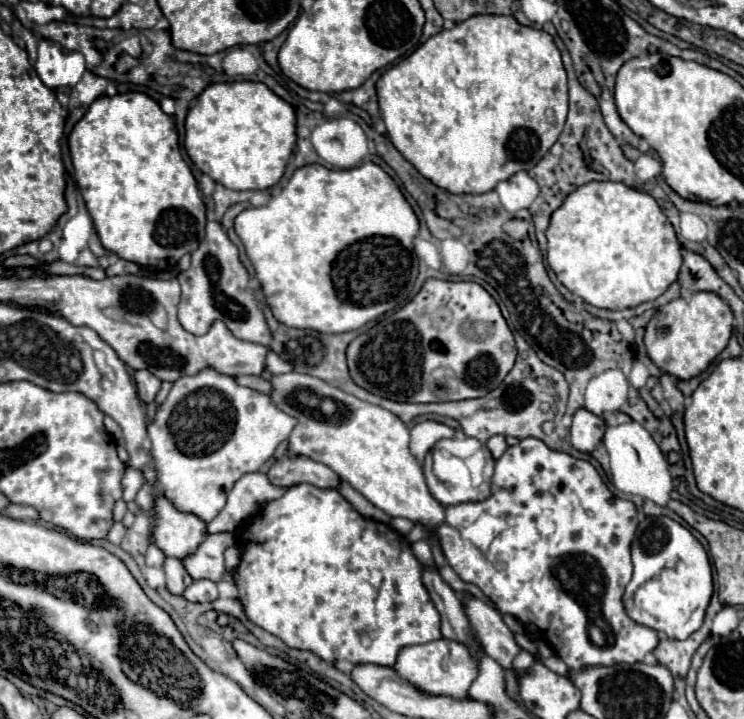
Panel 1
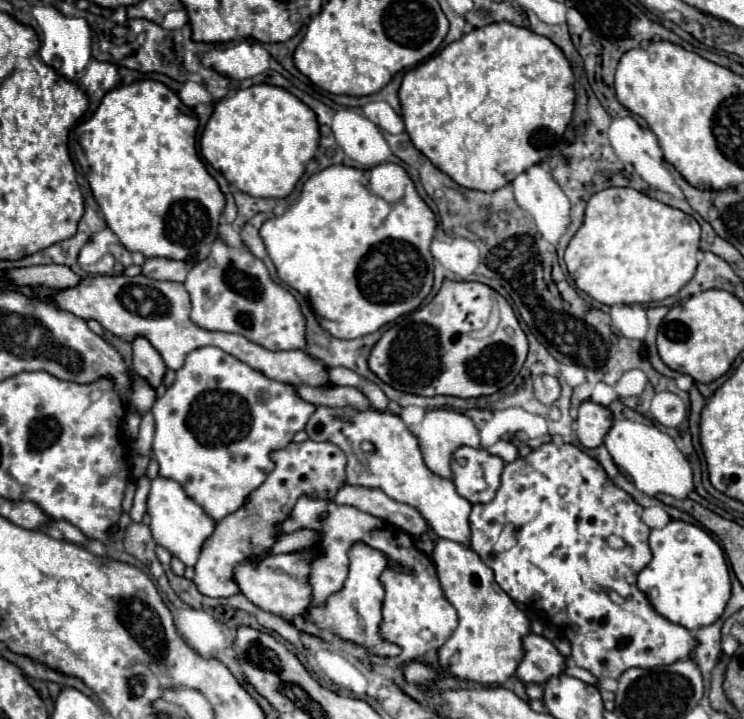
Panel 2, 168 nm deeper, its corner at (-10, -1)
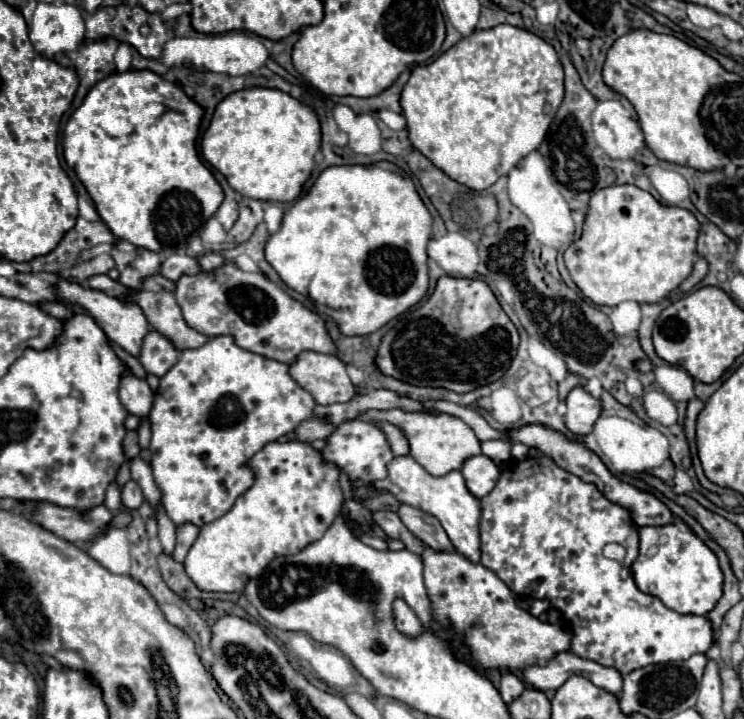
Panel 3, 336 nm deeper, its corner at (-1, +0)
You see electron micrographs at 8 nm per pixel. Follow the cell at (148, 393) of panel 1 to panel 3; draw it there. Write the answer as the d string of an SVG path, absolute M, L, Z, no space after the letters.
M57 278L55 286L57 286L57 298L59 298L61 302L65 302L65 304L69 304L69 302L81 304L83 308L87 308L87 310L91 312L91 316L97 320L97 324L103 328L103 332L105 332L111 340L115 340L125 352L129 352L131 356L139 356L139 354L141 354L143 340L145 340L147 332L149 332L149 324L147 324L147 320L145 320L141 308L123 304L123 302L119 302L117 298L113 298L113 296L107 296L107 294L97 292L97 290L91 290L91 288L83 288L83 286L73 284L73 282L69 282L69 280L63 280L63 278Z

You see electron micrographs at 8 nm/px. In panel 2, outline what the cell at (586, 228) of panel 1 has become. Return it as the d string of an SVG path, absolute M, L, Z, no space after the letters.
M608 187L590 197L584 223L568 243L564 261L576 287L604 305L652 303L676 295L696 273L700 225L692 215L668 207L630 187Z

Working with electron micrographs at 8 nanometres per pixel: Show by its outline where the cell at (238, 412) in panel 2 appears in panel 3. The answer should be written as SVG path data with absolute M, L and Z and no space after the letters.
M215 336L201 348L183 350L177 364L161 378L161 386L155 392L155 402L149 412L149 450L153 476L163 492L163 508L177 526L185 522L203 526L225 514L237 496L255 482L255 472L249 466L253 454L267 442L293 432L299 422L313 416L317 402L309 392L297 386L287 368L287 364L239 348L229 336Z

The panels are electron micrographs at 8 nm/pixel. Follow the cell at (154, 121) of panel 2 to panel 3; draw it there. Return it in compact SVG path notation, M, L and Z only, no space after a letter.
M151 70L111 74L89 90L83 104L71 114L63 136L65 160L87 188L105 226L117 240L151 252L173 252L197 240L223 198L221 186L199 160L195 146L203 108L181 92L179 84L167 82Z

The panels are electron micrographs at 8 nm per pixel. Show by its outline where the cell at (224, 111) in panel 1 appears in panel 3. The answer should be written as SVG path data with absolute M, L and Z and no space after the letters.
M245 88L225 96L217 104L211 124L201 138L201 154L241 196L267 202L291 202L299 196L305 180L311 174L319 144L319 120L307 104L275 88Z

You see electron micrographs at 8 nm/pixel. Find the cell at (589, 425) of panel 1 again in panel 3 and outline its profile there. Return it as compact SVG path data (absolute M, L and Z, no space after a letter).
M573 388L567 396L567 414L565 424L577 436L587 436L593 430L593 424L601 416L601 402L587 394L583 388Z

